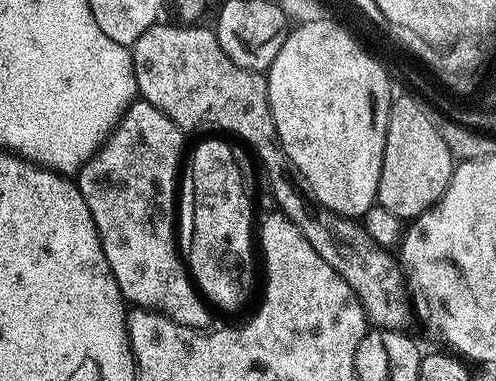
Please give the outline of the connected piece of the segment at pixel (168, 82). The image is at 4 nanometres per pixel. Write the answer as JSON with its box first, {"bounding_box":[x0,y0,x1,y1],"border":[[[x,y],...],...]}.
{"bounding_box":[130,24,412,330],"border":[[[154,24],[130,46],[137,94],[154,107],[158,107],[158,111],[162,111],[162,115],[169,117],[175,125],[184,130],[185,134],[192,135],[195,129],[208,129],[204,131],[212,135],[231,135],[238,129],[239,140],[258,158],[263,176],[264,173],[268,176],[266,184],[272,189],[274,199],[277,200],[277,210],[288,217],[290,223],[294,223],[294,227],[298,227],[298,231],[306,235],[306,243],[310,243],[310,247],[314,247],[314,251],[318,251],[318,255],[322,255],[322,259],[326,259],[326,263],[330,263],[330,267],[334,267],[334,271],[338,271],[338,275],[342,275],[346,283],[350,283],[350,291],[354,291],[369,322],[378,329],[399,330],[404,327],[402,325],[412,317],[412,305],[408,302],[409,286],[406,284],[406,273],[401,262],[389,250],[374,243],[374,239],[370,239],[370,235],[359,220],[338,216],[325,205],[316,204],[315,200],[309,199],[303,192],[300,194],[292,186],[292,181],[288,178],[290,169],[286,164],[284,150],[274,147],[280,145],[280,139],[276,136],[274,119],[268,102],[267,76],[254,69],[239,68],[238,63],[234,63],[234,59],[230,59],[230,55],[222,51],[222,43],[218,43],[215,32],[211,28],[182,28],[186,29],[179,29],[176,25]]]}

